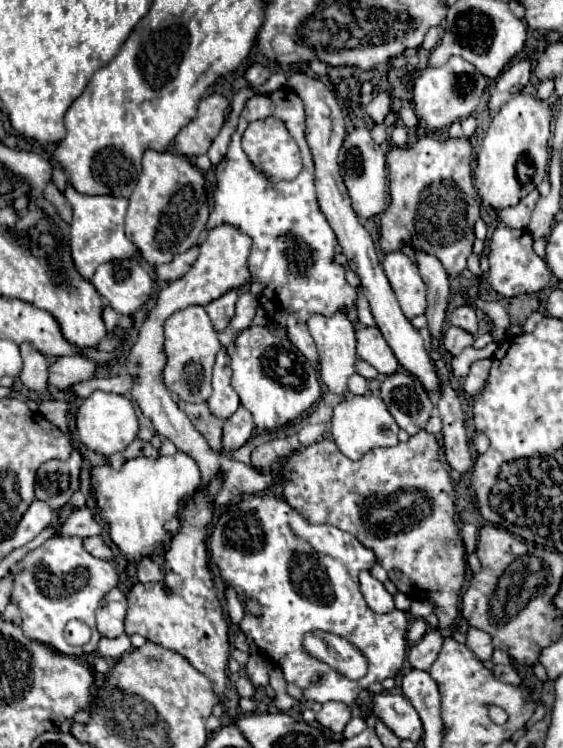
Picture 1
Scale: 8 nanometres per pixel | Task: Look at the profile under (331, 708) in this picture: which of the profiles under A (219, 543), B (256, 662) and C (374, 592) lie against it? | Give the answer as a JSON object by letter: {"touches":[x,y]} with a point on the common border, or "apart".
{"A":{"touches":[335,699]},"B":"apart","C":"apart"}

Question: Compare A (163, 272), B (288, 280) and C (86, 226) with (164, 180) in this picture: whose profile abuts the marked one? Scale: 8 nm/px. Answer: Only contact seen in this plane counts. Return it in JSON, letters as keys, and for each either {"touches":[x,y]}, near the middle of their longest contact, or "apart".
{"A":{"touches":[174,255]},"B":{"touches":[210,212]},"C":{"touches":[126,234]}}

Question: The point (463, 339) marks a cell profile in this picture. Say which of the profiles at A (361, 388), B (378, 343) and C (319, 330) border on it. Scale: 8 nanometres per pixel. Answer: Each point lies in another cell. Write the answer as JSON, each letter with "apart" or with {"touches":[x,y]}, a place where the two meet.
{"A":"apart","B":"apart","C":"apart"}

